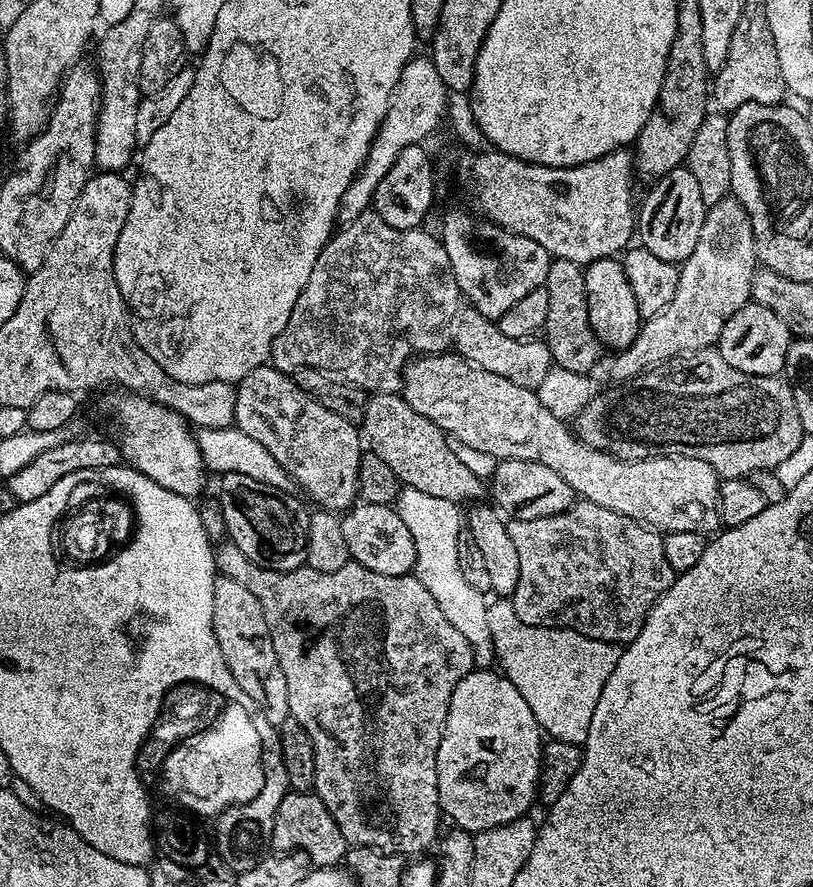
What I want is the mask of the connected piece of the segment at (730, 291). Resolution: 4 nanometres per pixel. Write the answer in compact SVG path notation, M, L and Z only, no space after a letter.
M729 194L705 211L702 234L698 234L698 246L694 246L694 254L690 254L690 258L686 258L679 267L677 288L672 300L658 313L647 317L635 342L615 355L617 358L610 368L610 374L618 383L630 381L641 372L675 356L711 347L719 341L721 328L728 318L751 301L753 278L758 270L756 235L752 229L753 217L748 216L747 210L739 203L743 204L735 195Z

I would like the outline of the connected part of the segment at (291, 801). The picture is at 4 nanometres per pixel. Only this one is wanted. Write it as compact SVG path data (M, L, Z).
M288 790L285 793L273 818L270 839L277 853L304 852L309 865L316 868L337 867L347 857L350 847L342 830L338 830L330 810L326 810L326 806L312 792Z

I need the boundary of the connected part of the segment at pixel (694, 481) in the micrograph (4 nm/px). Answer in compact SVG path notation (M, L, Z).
M448 350L420 355L417 355L404 370L402 377L404 401L414 406L418 414L430 418L430 422L434 422L440 427L440 431L451 437L453 441L461 440L468 447L486 456L493 456L493 461L496 462L529 460L538 462L542 466L550 466L550 470L566 478L566 482L577 497L590 503L597 503L598 506L608 510L617 511L618 514L647 525L661 534L676 531L712 534L721 527L721 477L717 476L710 462L702 462L696 456L659 454L644 458L648 460L636 460L640 458L621 458L619 455L598 450L594 446L586 446L586 442L579 440L575 431L563 419L555 417L543 405L533 389L518 386L510 382L510 378L502 378L490 370L482 370L478 365L465 360L463 356Z

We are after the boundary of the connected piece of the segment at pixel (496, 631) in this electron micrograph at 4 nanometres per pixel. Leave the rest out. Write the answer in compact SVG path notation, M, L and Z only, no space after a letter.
M507 599L495 602L488 605L488 617L499 671L526 698L526 706L530 706L540 723L541 733L567 744L583 745L590 730L590 718L594 718L594 706L598 706L606 678L618 666L621 649L573 632L571 628L535 628L524 624Z

